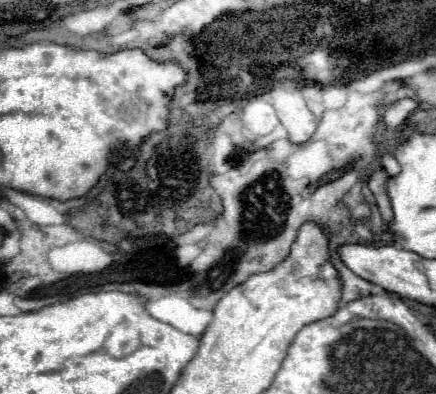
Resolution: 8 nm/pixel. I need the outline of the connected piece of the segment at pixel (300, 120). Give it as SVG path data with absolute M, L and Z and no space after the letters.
M282 65L272 73L274 85L270 91L272 105L278 113L280 123L288 131L288 139L294 145L306 143L314 131L316 131L316 121L310 109L306 107L300 87L296 81L292 81L294 67Z

